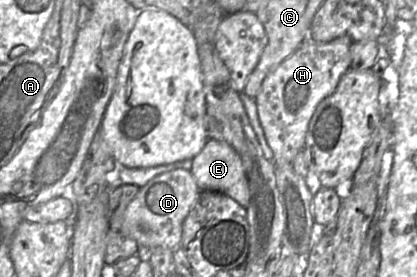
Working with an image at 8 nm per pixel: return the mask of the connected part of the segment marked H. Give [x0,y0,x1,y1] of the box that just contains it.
[255,36,352,164]

